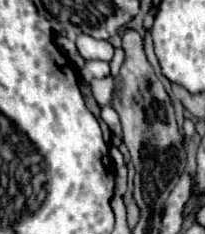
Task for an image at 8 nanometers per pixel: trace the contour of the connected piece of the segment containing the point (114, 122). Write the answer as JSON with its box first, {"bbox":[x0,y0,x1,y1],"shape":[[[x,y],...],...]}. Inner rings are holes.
{"bbox":[101,105,120,146],"shape":[[[107,105],[101,108],[101,117],[114,132],[114,144],[120,146],[120,119],[118,114],[111,105]]]}

